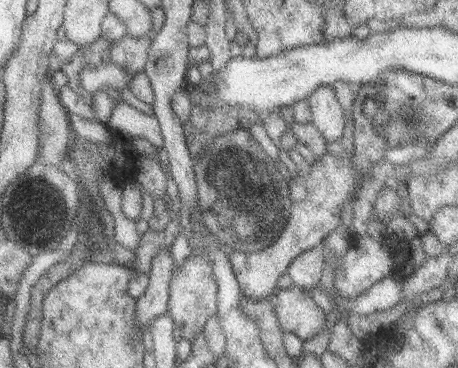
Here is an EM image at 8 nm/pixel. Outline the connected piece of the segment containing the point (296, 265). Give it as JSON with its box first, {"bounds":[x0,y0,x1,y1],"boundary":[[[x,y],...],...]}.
{"bounds":[285,245,326,291],"boundary":[[[317,245],[294,256],[285,271],[292,281],[291,285],[308,291],[314,285],[318,285],[322,271],[322,258],[326,252],[324,245]]]}

